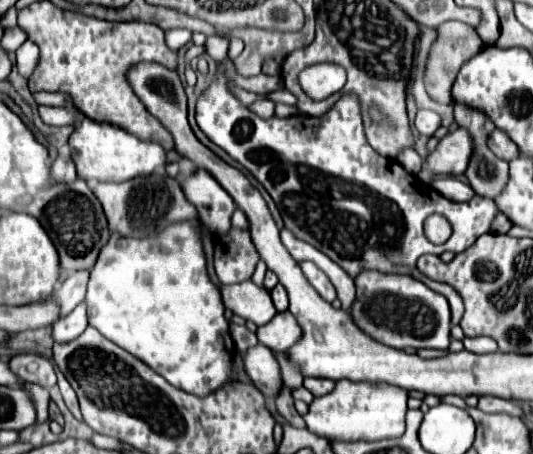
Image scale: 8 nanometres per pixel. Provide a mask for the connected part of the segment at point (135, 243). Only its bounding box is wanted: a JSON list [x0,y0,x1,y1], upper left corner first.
[86,218,234,396]

